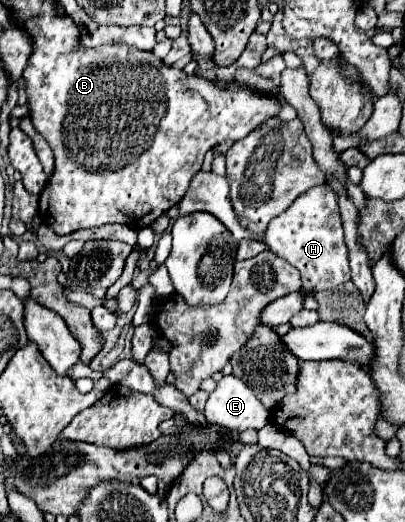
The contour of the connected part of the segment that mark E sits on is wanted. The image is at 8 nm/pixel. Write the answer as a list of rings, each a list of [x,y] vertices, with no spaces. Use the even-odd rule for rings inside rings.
[[[224,375],[218,381],[218,387],[210,393],[206,401],[204,415],[210,423],[234,431],[262,429],[270,419],[270,411],[236,375]]]

